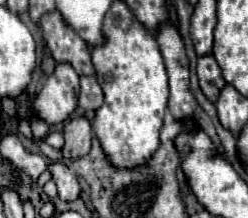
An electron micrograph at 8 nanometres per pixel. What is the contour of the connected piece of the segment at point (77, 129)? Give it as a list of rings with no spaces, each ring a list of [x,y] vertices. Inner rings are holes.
[[[73,118],[65,124],[65,146],[61,148],[65,160],[77,160],[85,156],[91,148],[91,124],[87,118]]]

